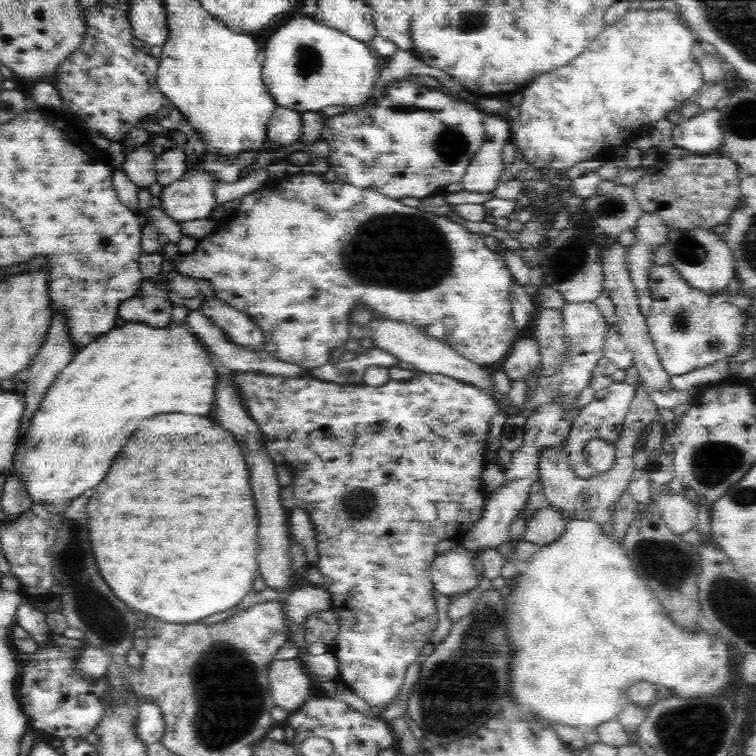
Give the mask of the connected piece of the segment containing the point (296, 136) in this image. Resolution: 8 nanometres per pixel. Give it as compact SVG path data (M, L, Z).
M277 106L267 126L263 146L287 146L296 143L302 136L302 112Z

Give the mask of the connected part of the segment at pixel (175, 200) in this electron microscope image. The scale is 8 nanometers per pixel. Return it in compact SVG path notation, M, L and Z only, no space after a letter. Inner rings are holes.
M201 167L188 169L182 178L163 187L159 196L160 208L166 211L168 216L176 219L176 222L211 218L211 212L217 207L214 188L218 182L219 180L212 173L208 173Z

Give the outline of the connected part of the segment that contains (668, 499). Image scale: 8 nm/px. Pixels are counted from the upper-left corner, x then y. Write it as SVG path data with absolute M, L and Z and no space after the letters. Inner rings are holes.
M663 491L653 509L673 533L683 535L698 524L696 507L683 493Z

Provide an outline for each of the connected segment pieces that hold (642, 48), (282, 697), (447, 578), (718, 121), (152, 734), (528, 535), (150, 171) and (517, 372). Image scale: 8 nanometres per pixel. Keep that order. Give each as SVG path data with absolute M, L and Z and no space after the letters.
M663 6L652 11L627 10L614 24L604 27L604 30L599 32L598 36L584 49L584 52L576 56L570 63L565 64L562 68L542 73L542 76L537 76L536 80L531 80L521 87L522 104L519 105L519 116L516 119L509 119L509 123L512 124L510 126L511 142L516 145L517 152L523 155L530 168L552 169L554 173L564 174L577 162L599 158L603 154L604 148L623 145L633 140L640 132L648 130L653 122L668 118L668 113L672 109L675 109L680 105L680 102L684 102L686 99L694 99L705 85L700 65L690 51L696 44L697 37L691 29L686 27L686 22L682 18L678 19L676 13L664 9Z
M299 657L273 660L269 666L270 695L275 706L292 713L310 700L312 678Z
M459 545L432 560L430 578L436 592L450 597L478 587L479 573L477 555Z
M704 110L694 117L683 118L673 130L673 143L676 147L696 152L714 152L724 142L724 129L721 111Z
M140 702L135 731L137 737L146 745L161 740L165 731L165 722L163 712L157 704Z
M545 505L527 521L524 540L537 547L557 541L564 534L567 521L559 509Z
M147 144L140 145L135 147L134 151L126 156L122 170L140 189L147 188L150 184L157 182L155 171L157 157L154 155L151 146Z
M519 338L506 356L503 370L510 382L528 378L541 364L540 347L534 338Z

